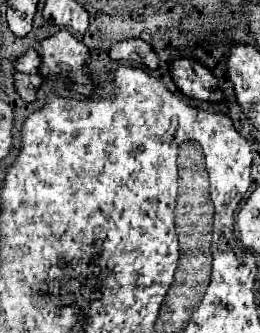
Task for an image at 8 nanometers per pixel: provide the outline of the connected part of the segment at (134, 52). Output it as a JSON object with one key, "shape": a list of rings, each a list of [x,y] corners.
{"shape":[[[130,38],[130,40],[122,40],[114,44],[110,50],[110,58],[112,60],[134,60],[150,68],[158,68],[158,56],[154,54],[152,46],[140,38]]]}

